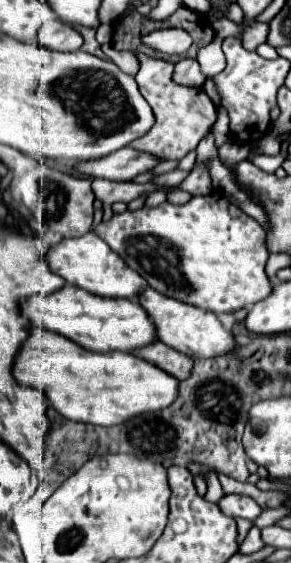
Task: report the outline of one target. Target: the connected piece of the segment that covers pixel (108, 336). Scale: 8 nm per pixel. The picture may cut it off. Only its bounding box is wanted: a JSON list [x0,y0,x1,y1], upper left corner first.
[21,285,155,351]

